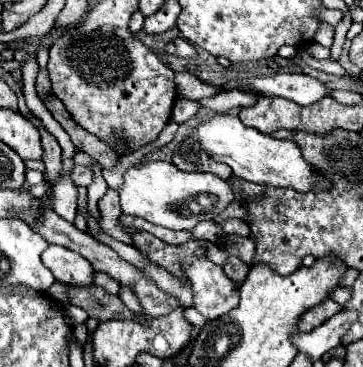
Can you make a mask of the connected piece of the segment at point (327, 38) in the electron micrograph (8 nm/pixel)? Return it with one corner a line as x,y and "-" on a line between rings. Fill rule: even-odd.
323,22
323,24
319,26
317,36
313,36
313,40
315,40
317,44
325,46
325,48
331,48
331,44
333,44
333,26
327,24
327,22

